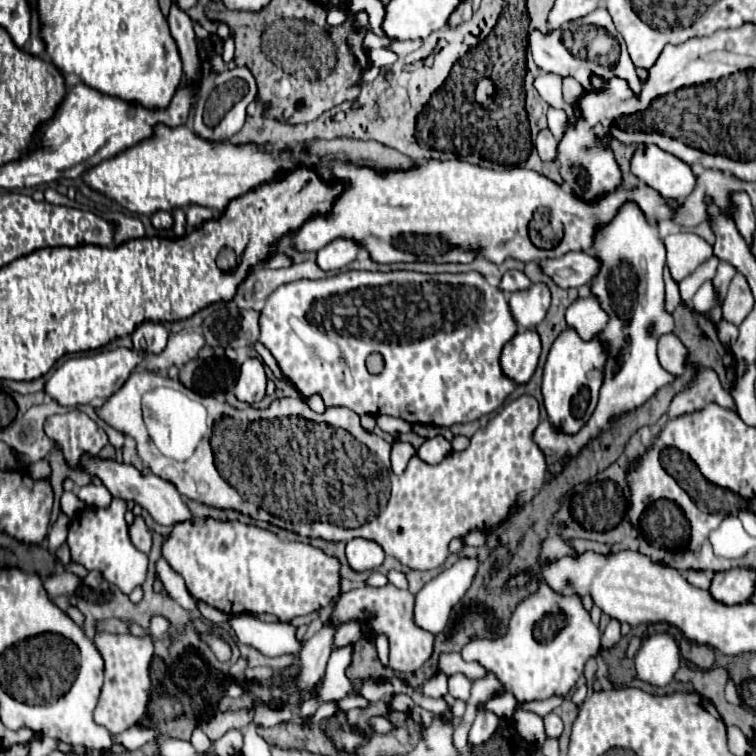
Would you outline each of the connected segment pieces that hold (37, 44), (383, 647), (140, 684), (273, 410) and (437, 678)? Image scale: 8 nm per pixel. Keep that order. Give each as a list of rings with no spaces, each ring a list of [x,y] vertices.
[[[37,13],[31,21],[31,45],[27,47],[27,51],[31,55],[41,55],[43,53],[43,41],[39,39],[39,19],[37,19]]]
[[[377,633],[377,637],[375,637],[375,645],[377,645],[377,651],[379,651],[379,659],[381,659],[381,663],[387,665],[387,655],[389,655],[389,641],[387,641],[387,635]]]
[[[97,633],[95,645],[105,659],[105,685],[95,709],[95,723],[105,727],[109,733],[117,735],[137,725],[147,714],[151,698],[151,679],[149,668],[153,659],[153,641],[149,637],[135,635],[115,635],[115,633]]]
[[[285,397],[285,399],[277,399],[275,403],[271,403],[271,407],[265,409],[265,419],[269,417],[281,417],[281,415],[297,415],[305,419],[305,403],[297,397]]]
[[[433,675],[429,683],[423,685],[423,695],[425,697],[443,697],[447,693],[447,675]]]

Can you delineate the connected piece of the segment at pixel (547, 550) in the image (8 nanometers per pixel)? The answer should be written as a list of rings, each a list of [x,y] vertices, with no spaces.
[[[555,535],[555,537],[543,541],[541,557],[547,557],[547,559],[559,559],[559,557],[563,557],[563,555],[573,555],[573,553],[575,553],[573,547],[569,547],[569,545],[565,543],[565,539],[559,537],[559,535]]]

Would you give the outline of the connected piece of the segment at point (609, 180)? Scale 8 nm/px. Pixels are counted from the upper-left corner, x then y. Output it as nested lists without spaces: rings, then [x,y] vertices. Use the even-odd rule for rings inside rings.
[[[575,111],[575,117],[577,117],[577,125],[569,127],[565,137],[559,141],[557,165],[559,165],[559,171],[561,171],[563,179],[567,183],[571,183],[573,191],[579,197],[589,201],[589,199],[593,199],[599,193],[615,189],[621,183],[621,171],[619,171],[619,165],[617,165],[617,161],[615,161],[615,157],[613,157],[613,153],[609,149],[609,141],[611,139],[603,133],[601,125],[597,125],[595,131],[591,131],[585,125],[585,121],[581,119],[579,111]]]

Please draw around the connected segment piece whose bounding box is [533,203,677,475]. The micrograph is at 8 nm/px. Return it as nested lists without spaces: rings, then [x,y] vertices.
[[[625,203],[617,217],[595,233],[595,251],[601,261],[601,271],[591,281],[591,293],[601,301],[603,309],[611,317],[601,333],[601,341],[609,349],[605,383],[601,387],[599,405],[591,419],[583,425],[583,431],[575,435],[563,435],[563,431],[555,431],[547,419],[543,419],[535,429],[533,439],[545,455],[551,475],[559,475],[565,465],[589,445],[591,439],[609,431],[619,415],[635,411],[649,397],[653,397],[657,389],[677,379],[677,375],[665,371],[657,359],[659,335],[673,331],[673,317],[663,307],[665,247],[659,239],[657,225],[649,223],[635,203]]]

